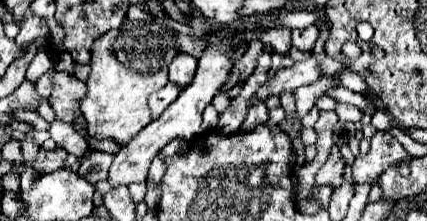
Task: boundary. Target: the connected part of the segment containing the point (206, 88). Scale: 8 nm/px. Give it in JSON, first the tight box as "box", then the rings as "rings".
{"box":[109,43,235,187],"rings":[[[231,43],[231,45],[207,45],[207,51],[203,53],[203,57],[197,63],[197,73],[195,73],[191,85],[181,91],[181,95],[175,99],[175,103],[171,103],[157,121],[151,121],[135,139],[131,139],[127,145],[123,145],[121,151],[115,155],[115,159],[111,163],[111,181],[109,181],[111,187],[121,187],[121,185],[131,185],[135,181],[145,181],[147,173],[149,173],[149,165],[151,165],[153,157],[159,153],[159,149],[163,149],[175,137],[183,137],[184,140],[190,141],[201,133],[199,123],[202,123],[203,109],[211,103],[211,97],[221,91],[221,87],[225,85],[225,81],[229,77],[231,67],[233,67],[233,63],[227,57],[227,51],[233,45],[235,43]]]}

